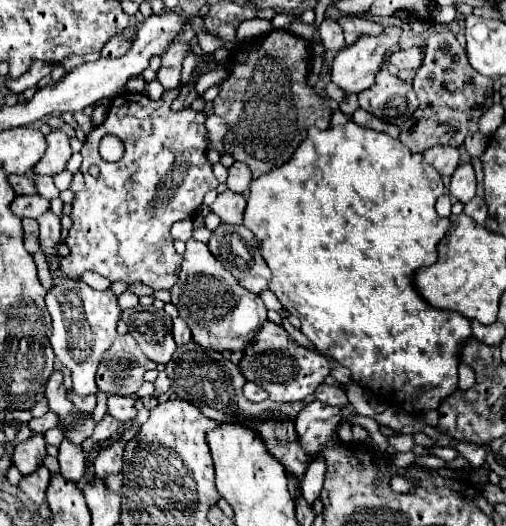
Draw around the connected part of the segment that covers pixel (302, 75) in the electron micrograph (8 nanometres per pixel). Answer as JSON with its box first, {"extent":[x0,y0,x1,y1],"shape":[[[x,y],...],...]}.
{"extent":[213,29,331,179],"shape":[[[275,29],[259,39],[239,41],[231,51],[231,71],[219,83],[213,109],[229,127],[223,137],[223,149],[235,161],[247,163],[253,179],[287,163],[307,137],[309,125],[319,129],[331,125],[331,107],[325,105],[325,97],[307,83],[311,57],[311,43],[283,29]]]}

